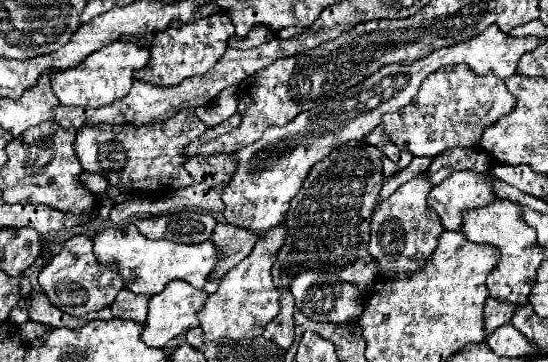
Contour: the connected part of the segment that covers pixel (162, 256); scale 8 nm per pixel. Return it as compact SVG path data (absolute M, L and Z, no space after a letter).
M135 224L111 226L99 230L97 236L93 238L93 252L101 264L115 262L125 280L125 288L131 288L131 292L135 294L139 292L157 294L171 280L185 280L201 290L207 282L207 276L215 270L215 264L219 262L219 248L211 238L201 244L175 244L169 240L149 240L137 230Z

